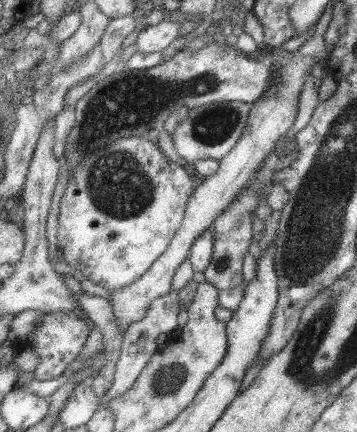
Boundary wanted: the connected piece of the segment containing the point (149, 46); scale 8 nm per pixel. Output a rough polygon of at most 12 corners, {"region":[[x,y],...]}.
{"region":[[182,19],[142,28],[138,53],[160,52],[179,35]]}

